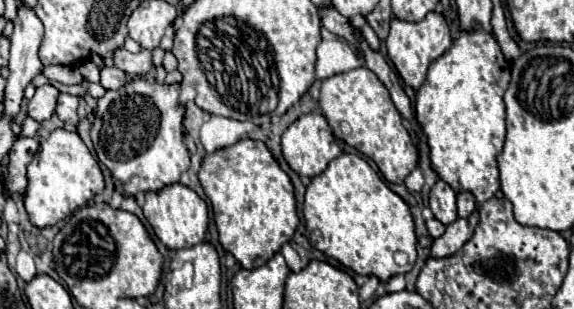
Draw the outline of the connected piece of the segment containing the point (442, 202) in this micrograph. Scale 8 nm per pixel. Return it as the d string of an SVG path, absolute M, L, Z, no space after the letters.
M436 181L436 185L430 191L430 209L438 221L444 225L458 219L456 215L456 193L452 187L444 181Z

